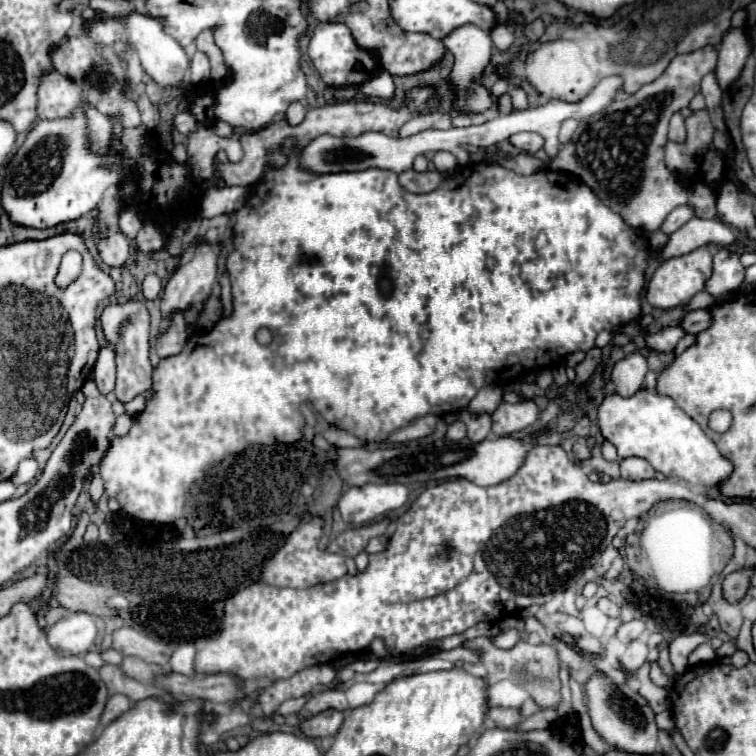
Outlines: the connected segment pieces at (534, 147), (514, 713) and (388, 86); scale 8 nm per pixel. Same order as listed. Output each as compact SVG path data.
M516 133L508 139L508 143L512 147L516 147L518 151L526 151L526 153L536 153L542 149L544 139L538 133Z
M492 707L492 709L488 709L488 717L496 723L496 727L504 727L504 729L514 729L520 723L518 709Z
M382 69L376 77L368 79L366 83L362 83L360 91L366 97L380 97L384 101L392 101L394 99L394 81L392 81L392 75Z

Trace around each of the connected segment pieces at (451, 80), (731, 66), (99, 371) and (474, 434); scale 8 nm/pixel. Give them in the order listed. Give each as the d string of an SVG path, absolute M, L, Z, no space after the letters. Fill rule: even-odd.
M464 25L464 27L452 31L448 37L444 37L442 43L454 55L454 67L448 75L448 85L452 87L454 95L456 95L456 101L454 101L452 109L460 115L468 115L468 113L486 113L490 107L496 107L494 95L490 93L490 89L486 89L480 83L480 79L484 75L484 69L490 65L490 57L492 57L490 33L484 33L482 29L476 29L476 25Z
M730 29L722 39L722 51L718 53L716 75L722 89L726 89L742 71L746 57L750 55L750 39L742 29Z
M108 347L100 349L100 355L94 365L94 381L102 395L108 395L114 391L114 379L116 379L116 367L114 367L114 353Z
M482 413L478 419L466 419L466 425L468 425L468 439L472 443L480 443L484 441L488 435L490 435L490 427L492 427L492 421L490 421L490 415L488 413Z

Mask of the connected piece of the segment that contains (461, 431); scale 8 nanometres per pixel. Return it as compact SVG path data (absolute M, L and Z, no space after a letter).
M454 421L454 423L448 427L446 437L448 437L450 441L460 441L460 439L464 439L464 437L466 437L466 425L464 425L462 421Z

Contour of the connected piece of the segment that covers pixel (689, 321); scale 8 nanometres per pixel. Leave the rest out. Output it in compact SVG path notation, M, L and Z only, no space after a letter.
M698 309L698 311L690 311L684 321L682 327L686 333L694 333L698 335L700 331L706 331L712 325L712 313L710 309Z

